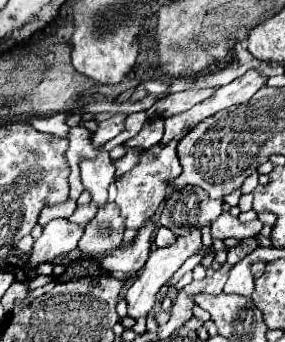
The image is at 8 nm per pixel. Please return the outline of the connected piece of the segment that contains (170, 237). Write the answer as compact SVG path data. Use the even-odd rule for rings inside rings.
M160 227L160 229L156 231L156 235L154 235L154 241L156 241L158 247L166 247L166 245L170 245L170 243L176 241L176 235L174 235L170 229Z

